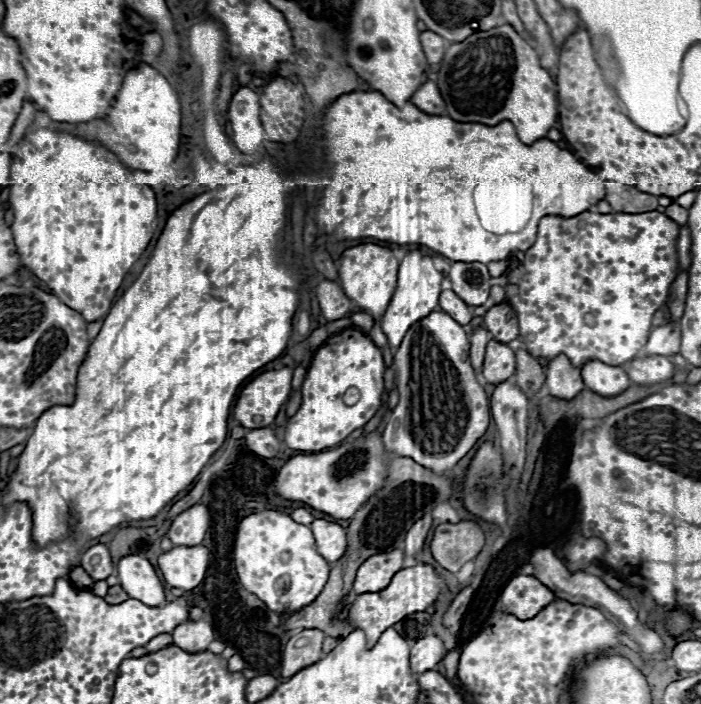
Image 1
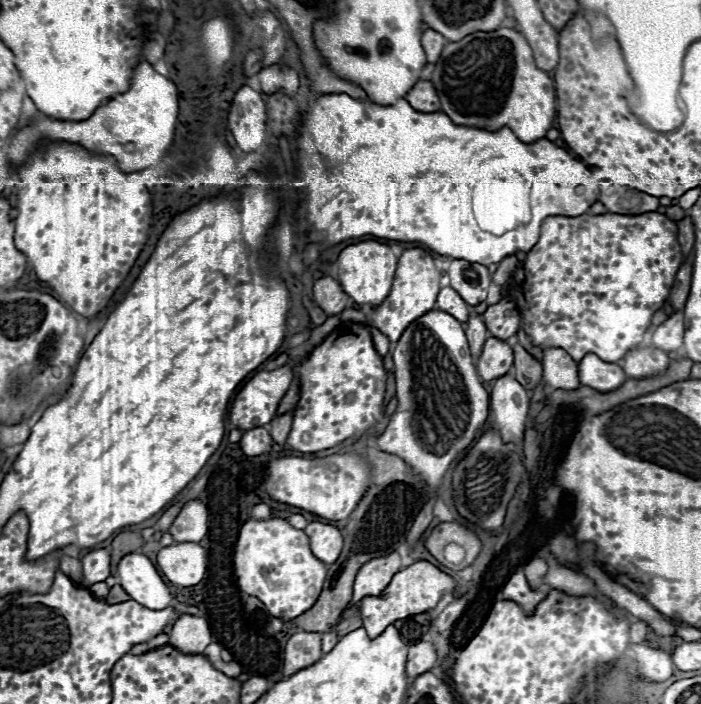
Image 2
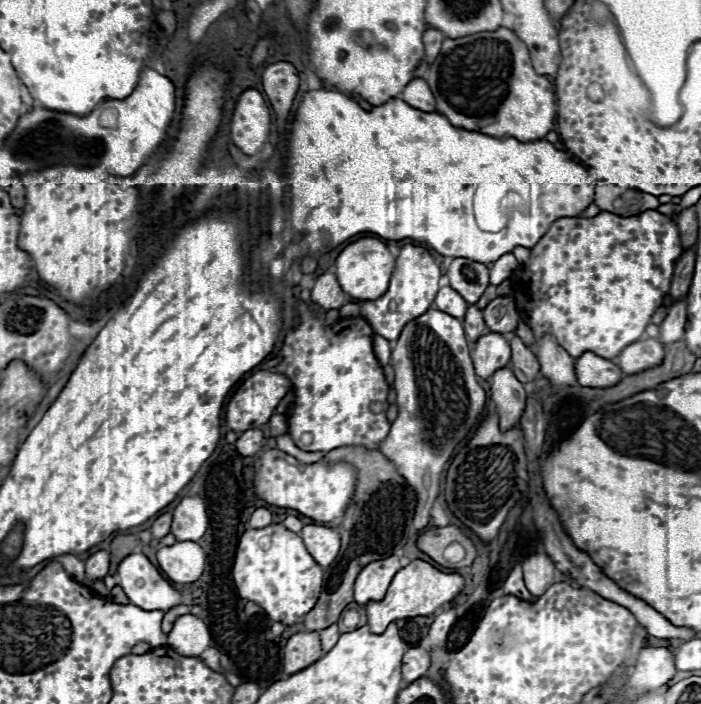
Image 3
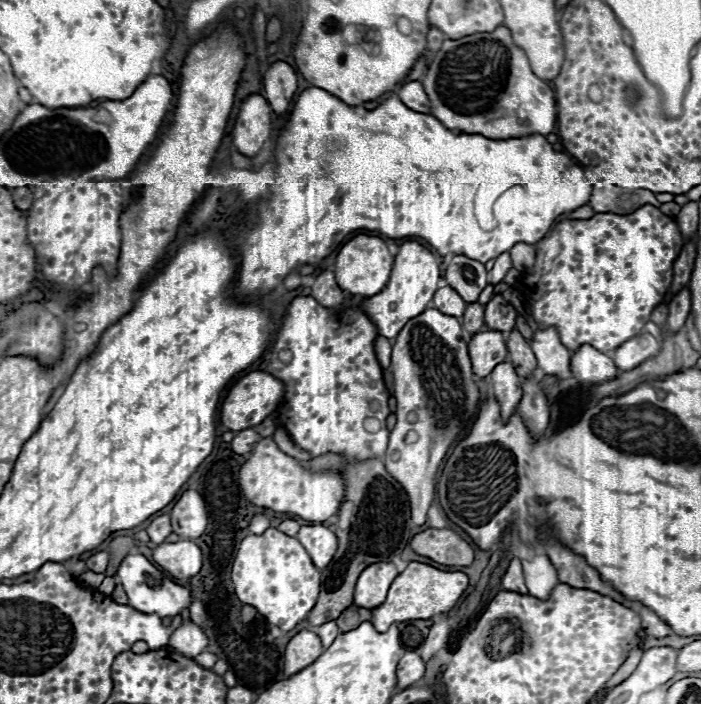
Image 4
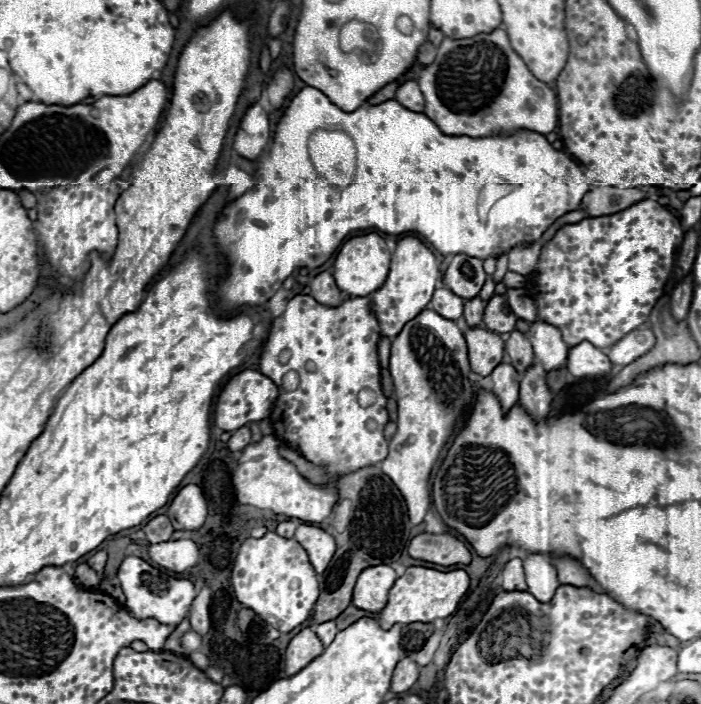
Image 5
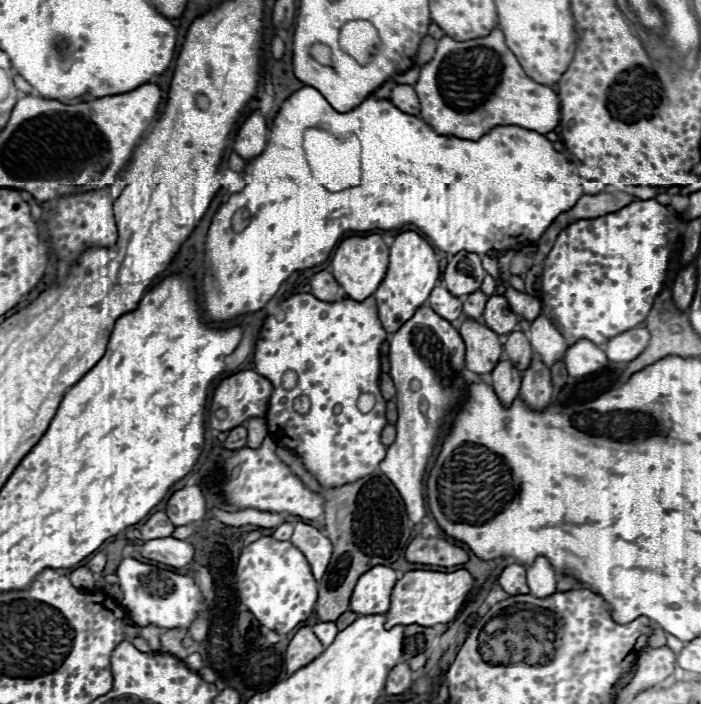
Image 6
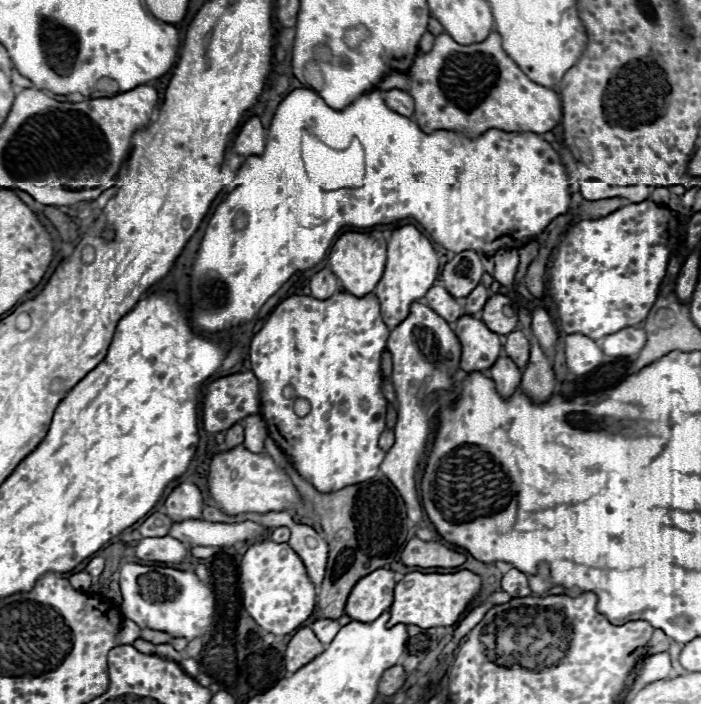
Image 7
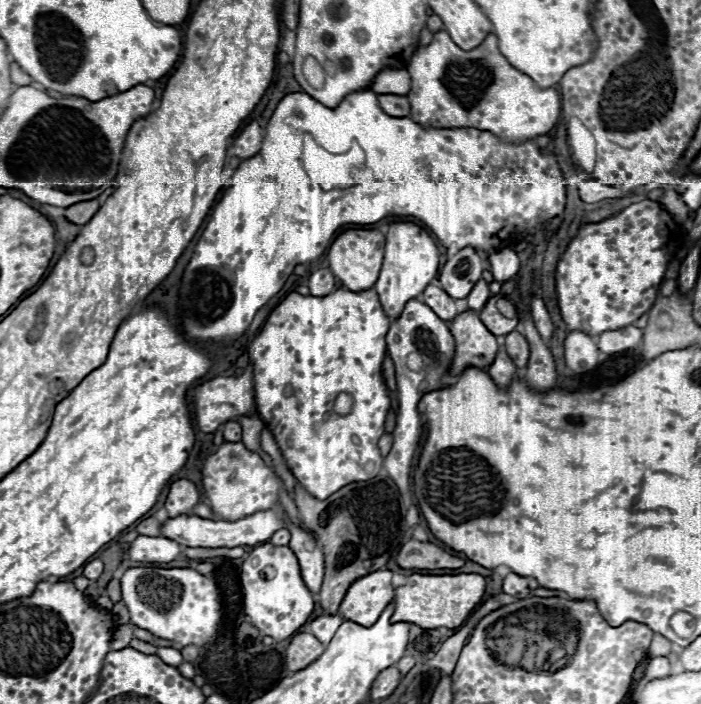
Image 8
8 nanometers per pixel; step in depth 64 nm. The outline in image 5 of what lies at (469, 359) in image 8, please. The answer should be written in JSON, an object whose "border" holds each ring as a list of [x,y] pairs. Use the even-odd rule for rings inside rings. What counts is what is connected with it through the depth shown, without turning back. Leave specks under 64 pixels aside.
{"border":[[[466,328],[464,332],[468,344],[468,358],[472,372],[488,376],[504,356],[504,342],[496,332],[484,328]]]}

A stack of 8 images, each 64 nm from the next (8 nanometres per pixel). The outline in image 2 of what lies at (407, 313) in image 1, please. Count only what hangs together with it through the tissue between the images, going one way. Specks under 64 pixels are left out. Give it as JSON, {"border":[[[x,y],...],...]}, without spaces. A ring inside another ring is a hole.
{"border":[[[420,248],[404,250],[398,260],[398,268],[394,274],[390,294],[384,298],[384,302],[380,306],[366,308],[368,324],[372,328],[378,328],[384,336],[388,336],[390,342],[398,342],[398,338],[402,336],[402,332],[406,330],[406,326],[410,322],[414,322],[416,318],[424,316],[426,312],[430,312],[434,308],[436,296],[440,292],[440,278],[442,278],[442,272],[434,266],[434,260],[430,254],[426,254]]]}

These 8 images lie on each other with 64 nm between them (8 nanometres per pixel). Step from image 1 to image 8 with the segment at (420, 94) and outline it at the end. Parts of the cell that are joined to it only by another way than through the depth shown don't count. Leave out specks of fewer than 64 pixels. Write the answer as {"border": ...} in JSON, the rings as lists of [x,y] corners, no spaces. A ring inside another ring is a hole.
{"border":[[[378,94],[378,104],[390,116],[408,116],[410,114],[410,102],[406,96]]]}

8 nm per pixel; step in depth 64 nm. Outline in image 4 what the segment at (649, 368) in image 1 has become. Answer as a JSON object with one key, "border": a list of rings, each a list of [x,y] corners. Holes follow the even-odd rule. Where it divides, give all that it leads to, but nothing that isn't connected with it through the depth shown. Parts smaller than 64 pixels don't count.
{"border":[[[640,332],[634,338],[626,340],[624,344],[620,344],[614,352],[612,352],[612,360],[620,370],[632,370],[634,366],[638,366],[640,362],[656,356],[660,350],[660,342],[648,334],[648,332]]]}

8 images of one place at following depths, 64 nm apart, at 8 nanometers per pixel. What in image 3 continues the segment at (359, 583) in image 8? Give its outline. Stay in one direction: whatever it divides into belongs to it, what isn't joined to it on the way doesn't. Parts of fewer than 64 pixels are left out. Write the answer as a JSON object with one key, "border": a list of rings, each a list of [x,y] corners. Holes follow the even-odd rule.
{"border":[[[394,556],[386,560],[370,562],[356,578],[354,602],[358,602],[360,606],[366,606],[368,602],[380,602],[398,570],[400,570],[400,562]]]}

